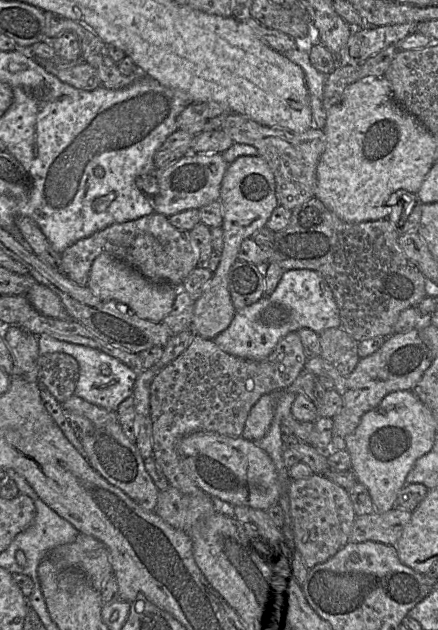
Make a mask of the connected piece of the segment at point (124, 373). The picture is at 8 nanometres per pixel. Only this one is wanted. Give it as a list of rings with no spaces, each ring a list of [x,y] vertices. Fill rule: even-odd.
[[[47,334],[38,336],[38,345],[40,355],[62,352],[76,359],[79,364],[79,378],[74,390],[75,396],[107,410],[116,412],[119,405],[126,398],[133,395],[134,385],[140,372],[135,372],[119,359],[98,349],[57,340]],[[104,364],[109,365],[111,370],[109,374],[102,374],[102,366]]]

